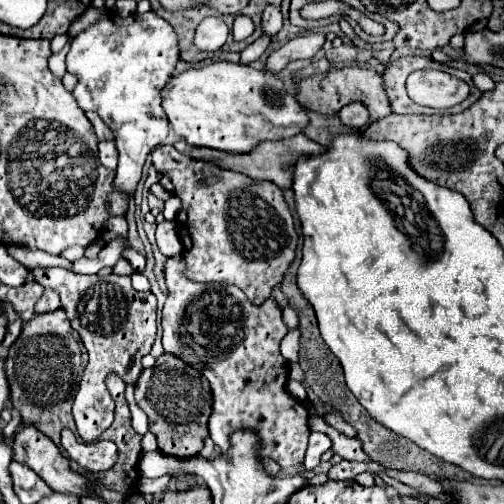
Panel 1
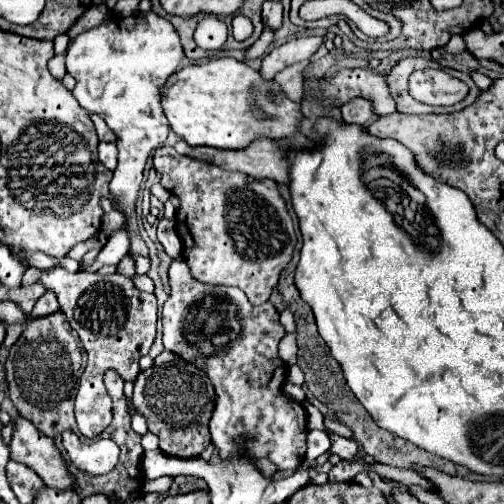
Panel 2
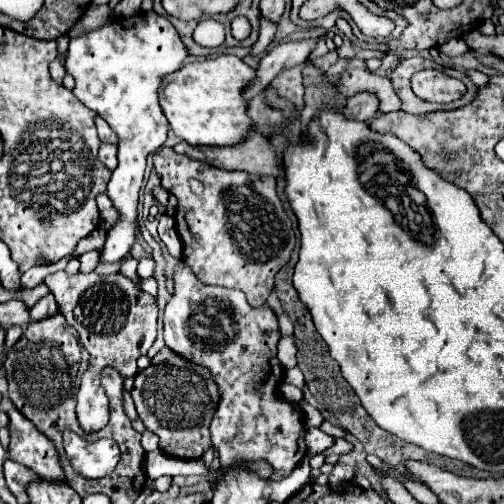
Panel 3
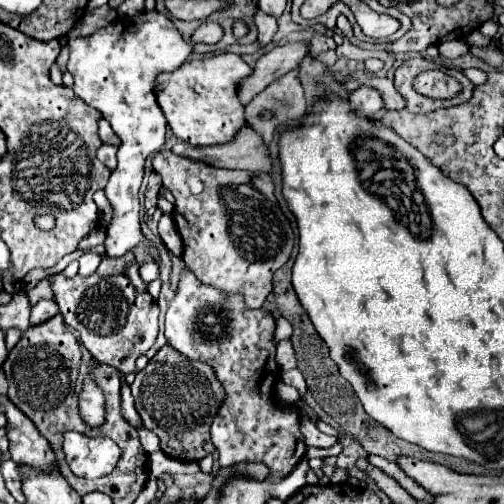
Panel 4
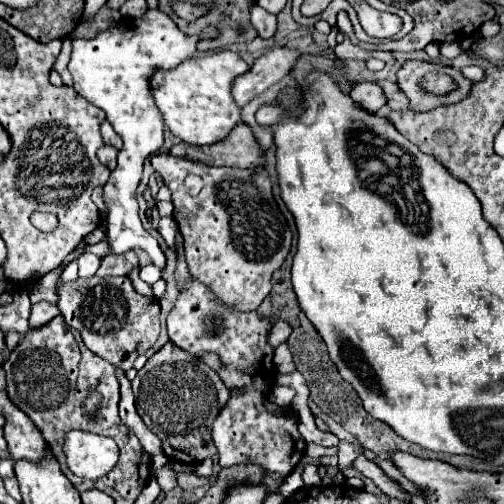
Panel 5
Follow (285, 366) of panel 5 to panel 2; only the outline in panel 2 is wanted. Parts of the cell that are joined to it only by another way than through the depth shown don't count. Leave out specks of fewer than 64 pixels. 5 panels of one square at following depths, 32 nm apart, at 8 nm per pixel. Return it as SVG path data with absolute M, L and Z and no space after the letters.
M286 334L280 340L280 360L284 360L284 364L294 366L296 364L296 334Z

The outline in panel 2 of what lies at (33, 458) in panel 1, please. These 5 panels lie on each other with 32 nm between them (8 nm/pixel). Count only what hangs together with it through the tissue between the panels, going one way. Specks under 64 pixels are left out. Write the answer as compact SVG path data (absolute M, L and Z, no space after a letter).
M18 414L12 416L12 424L14 432L10 442L10 458L32 468L48 486L72 488L74 478L68 474L52 438L44 436L30 420L20 418Z

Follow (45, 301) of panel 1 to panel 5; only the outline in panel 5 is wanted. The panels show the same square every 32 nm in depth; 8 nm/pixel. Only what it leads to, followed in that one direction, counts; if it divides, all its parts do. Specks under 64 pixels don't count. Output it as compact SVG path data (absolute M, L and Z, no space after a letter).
M38 302L32 306L32 314L30 314L30 328L42 328L44 324L48 324L52 318L56 318L60 314L60 310L48 302Z

